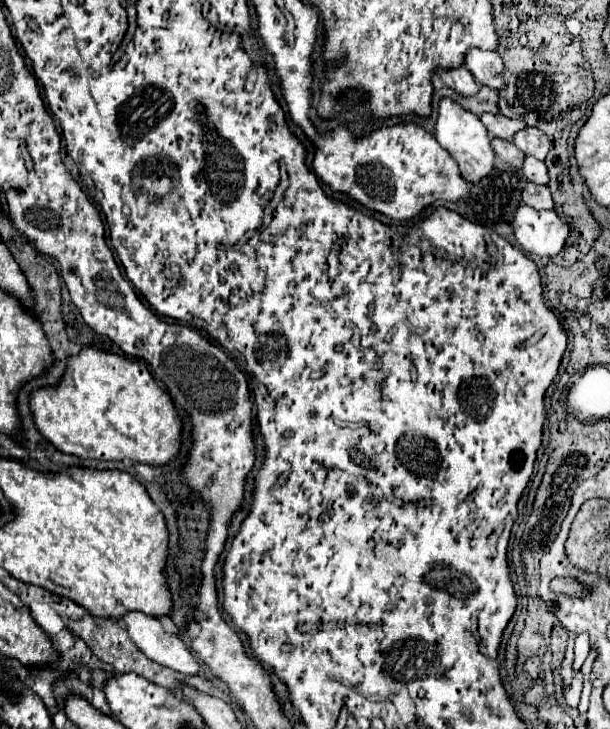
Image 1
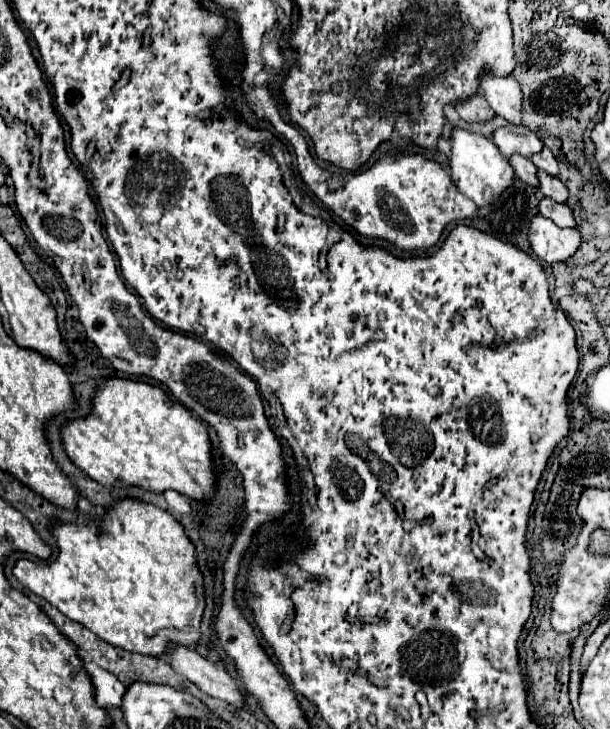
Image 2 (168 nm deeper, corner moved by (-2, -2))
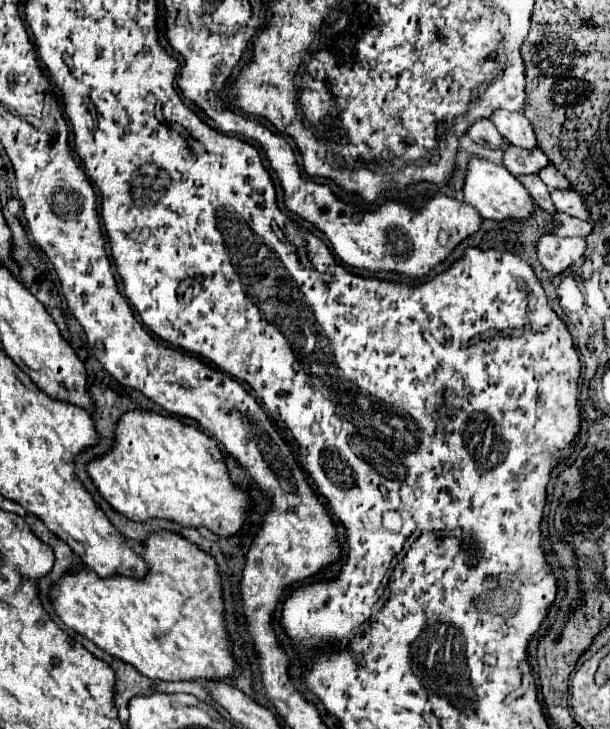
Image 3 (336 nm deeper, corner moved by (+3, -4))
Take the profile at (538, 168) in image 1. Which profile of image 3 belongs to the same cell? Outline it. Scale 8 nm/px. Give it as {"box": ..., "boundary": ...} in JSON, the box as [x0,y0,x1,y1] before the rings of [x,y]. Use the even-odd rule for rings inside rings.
{"box":[550,189,590,221],"boundary":[[[554,189],[550,193],[550,197],[554,201],[556,211],[562,211],[562,213],[568,213],[568,215],[574,215],[574,217],[590,221],[588,211],[586,211],[580,195],[574,189]]]}

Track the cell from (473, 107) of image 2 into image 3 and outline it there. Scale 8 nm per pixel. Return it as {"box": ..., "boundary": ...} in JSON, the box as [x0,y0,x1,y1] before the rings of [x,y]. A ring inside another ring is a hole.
{"box":[468,117,504,147],"boundary":[[[486,117],[478,119],[474,125],[470,125],[468,129],[468,135],[472,141],[480,143],[480,145],[486,145],[486,147],[502,147],[504,145],[504,139],[502,135],[498,133],[498,129],[494,127],[494,123]]]}

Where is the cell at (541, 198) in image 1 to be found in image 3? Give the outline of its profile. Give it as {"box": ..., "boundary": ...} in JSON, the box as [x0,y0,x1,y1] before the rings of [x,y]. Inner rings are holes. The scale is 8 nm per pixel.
{"box":[554,213,592,237],"boundary":[[[554,213],[554,233],[560,237],[574,237],[582,235],[586,237],[592,231],[590,221],[582,221],[578,217],[570,217],[566,213]]]}

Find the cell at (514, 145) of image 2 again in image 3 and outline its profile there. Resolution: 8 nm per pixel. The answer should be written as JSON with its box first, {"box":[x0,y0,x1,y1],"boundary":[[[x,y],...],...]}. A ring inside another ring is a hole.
{"box":[504,145,548,175],"boundary":[[[508,145],[504,149],[504,167],[512,173],[512,175],[530,175],[530,173],[538,173],[538,169],[546,167],[548,157],[542,153],[540,147],[534,149],[520,149],[514,145]]]}

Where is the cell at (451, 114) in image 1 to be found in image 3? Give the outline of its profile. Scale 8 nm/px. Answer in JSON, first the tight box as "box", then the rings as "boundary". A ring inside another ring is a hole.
{"box":[462,155,534,221],"boundary":[[[472,155],[468,161],[462,193],[464,193],[464,201],[470,203],[472,207],[476,207],[480,217],[484,217],[484,219],[494,219],[494,221],[526,219],[528,213],[534,211],[532,197],[528,195],[524,185],[512,173],[508,173],[506,167],[496,165],[488,159],[480,159],[476,155]]]}

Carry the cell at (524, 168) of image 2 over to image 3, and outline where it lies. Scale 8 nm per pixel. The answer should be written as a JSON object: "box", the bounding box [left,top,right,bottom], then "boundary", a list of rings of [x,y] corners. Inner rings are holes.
{"box":[518,175,556,213],"boundary":[[[520,175],[518,181],[528,189],[530,197],[534,199],[534,203],[538,207],[542,207],[544,211],[556,213],[556,209],[552,205],[552,199],[550,199],[550,191],[548,191],[548,187],[542,183],[542,179],[538,175]]]}

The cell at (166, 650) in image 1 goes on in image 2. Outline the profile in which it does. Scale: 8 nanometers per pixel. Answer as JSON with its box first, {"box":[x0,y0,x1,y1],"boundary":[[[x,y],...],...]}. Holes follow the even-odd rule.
{"box":[167,647,243,707],"boundary":[[[175,647],[175,651],[171,651],[167,659],[179,675],[193,681],[203,693],[217,697],[233,707],[237,707],[243,701],[231,675],[215,663],[203,659],[197,651],[187,647]]]}

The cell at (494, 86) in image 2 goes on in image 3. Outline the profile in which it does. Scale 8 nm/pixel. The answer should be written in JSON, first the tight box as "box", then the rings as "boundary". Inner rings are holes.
{"box":[492,109,536,149],"boundary":[[[496,109],[492,113],[492,121],[494,121],[496,129],[500,131],[500,135],[508,143],[522,147],[522,149],[536,147],[536,137],[534,137],[532,125],[522,111],[510,113],[510,111],[504,111],[504,109]]]}

